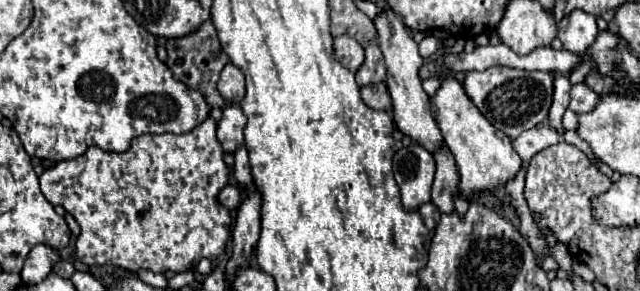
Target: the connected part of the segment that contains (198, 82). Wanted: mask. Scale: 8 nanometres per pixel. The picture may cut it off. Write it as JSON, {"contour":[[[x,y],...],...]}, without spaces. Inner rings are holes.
{"contour":[[[210,21],[202,23],[190,35],[184,35],[184,37],[178,37],[178,39],[168,39],[166,41],[166,51],[168,51],[166,65],[172,69],[172,73],[178,81],[182,81],[190,89],[198,89],[204,95],[204,99],[208,101],[208,105],[214,105],[214,107],[224,107],[226,105],[222,95],[216,91],[216,81],[220,77],[222,67],[228,63],[228,55],[222,51],[220,41],[216,37],[216,29]]]}

